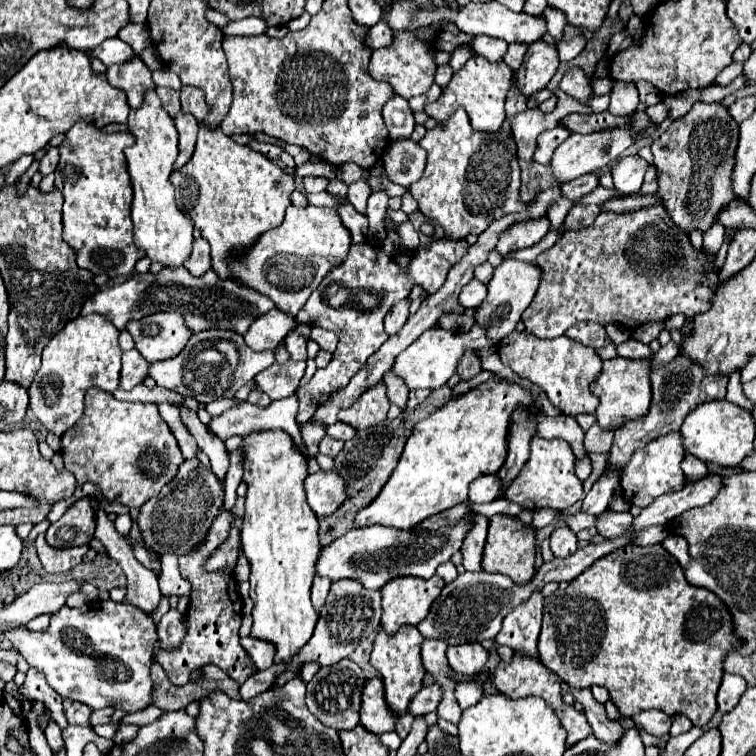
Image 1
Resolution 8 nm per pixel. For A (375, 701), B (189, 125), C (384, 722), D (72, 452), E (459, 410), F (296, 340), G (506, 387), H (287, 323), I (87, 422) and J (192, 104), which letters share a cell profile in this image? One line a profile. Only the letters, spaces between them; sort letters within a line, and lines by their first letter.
A C
B
D I
E G
F
H
J

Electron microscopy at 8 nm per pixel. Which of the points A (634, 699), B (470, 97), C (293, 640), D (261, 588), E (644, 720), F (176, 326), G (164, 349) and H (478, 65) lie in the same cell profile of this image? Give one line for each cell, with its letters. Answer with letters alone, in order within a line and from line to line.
A
B H
C D
E
F G

